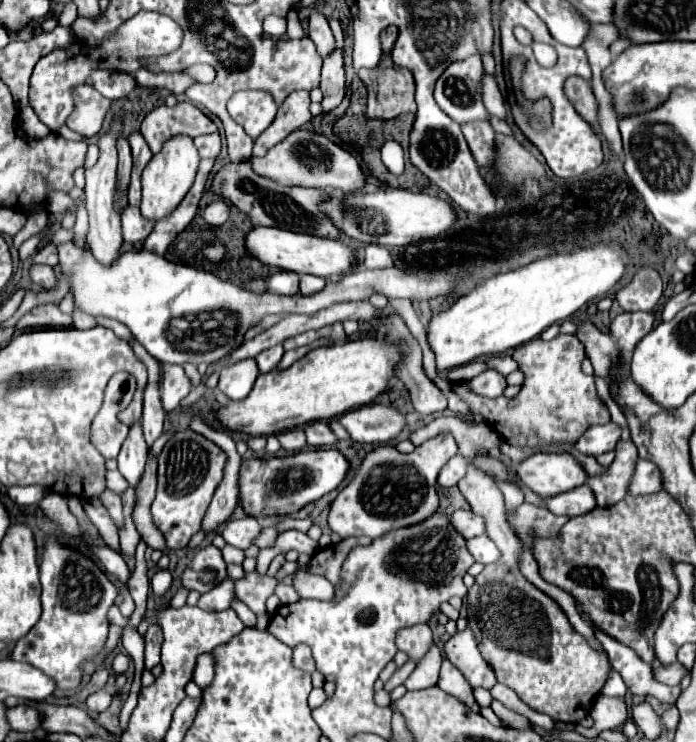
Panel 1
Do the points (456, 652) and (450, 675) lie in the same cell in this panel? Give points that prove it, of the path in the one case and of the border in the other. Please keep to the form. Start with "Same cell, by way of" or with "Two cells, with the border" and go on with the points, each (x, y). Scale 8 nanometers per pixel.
Two cells, with the border (446, 658), (457, 669), (460, 669), (461, 673), (465, 674), (467, 681), (474, 688)

